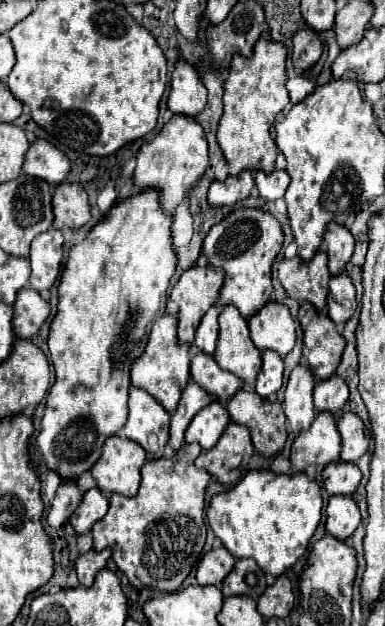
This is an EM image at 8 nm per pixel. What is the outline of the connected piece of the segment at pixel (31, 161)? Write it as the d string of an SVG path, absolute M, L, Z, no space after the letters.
M35 139L25 155L23 173L45 179L51 185L59 185L69 175L69 159L49 141Z

